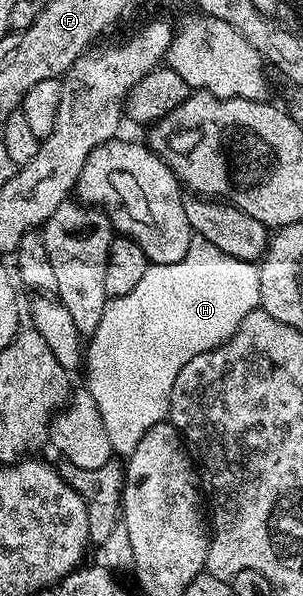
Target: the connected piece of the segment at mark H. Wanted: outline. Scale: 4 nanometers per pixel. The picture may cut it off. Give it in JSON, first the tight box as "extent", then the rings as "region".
{"extent":[83,236,261,458],"region":[[[194,236],[191,247],[187,247],[187,255],[183,255],[179,263],[150,264],[149,269],[143,271],[143,279],[139,279],[135,291],[106,300],[103,319],[99,319],[99,327],[95,327],[87,341],[83,374],[89,384],[87,391],[91,399],[95,399],[95,407],[99,407],[99,415],[103,415],[107,439],[111,439],[111,447],[118,458],[131,456],[139,439],[143,439],[151,427],[168,418],[171,387],[175,387],[179,371],[183,371],[195,355],[217,349],[231,339],[239,323],[258,309],[261,304],[260,274],[260,268],[254,262],[235,259],[219,251],[215,243]]]}

